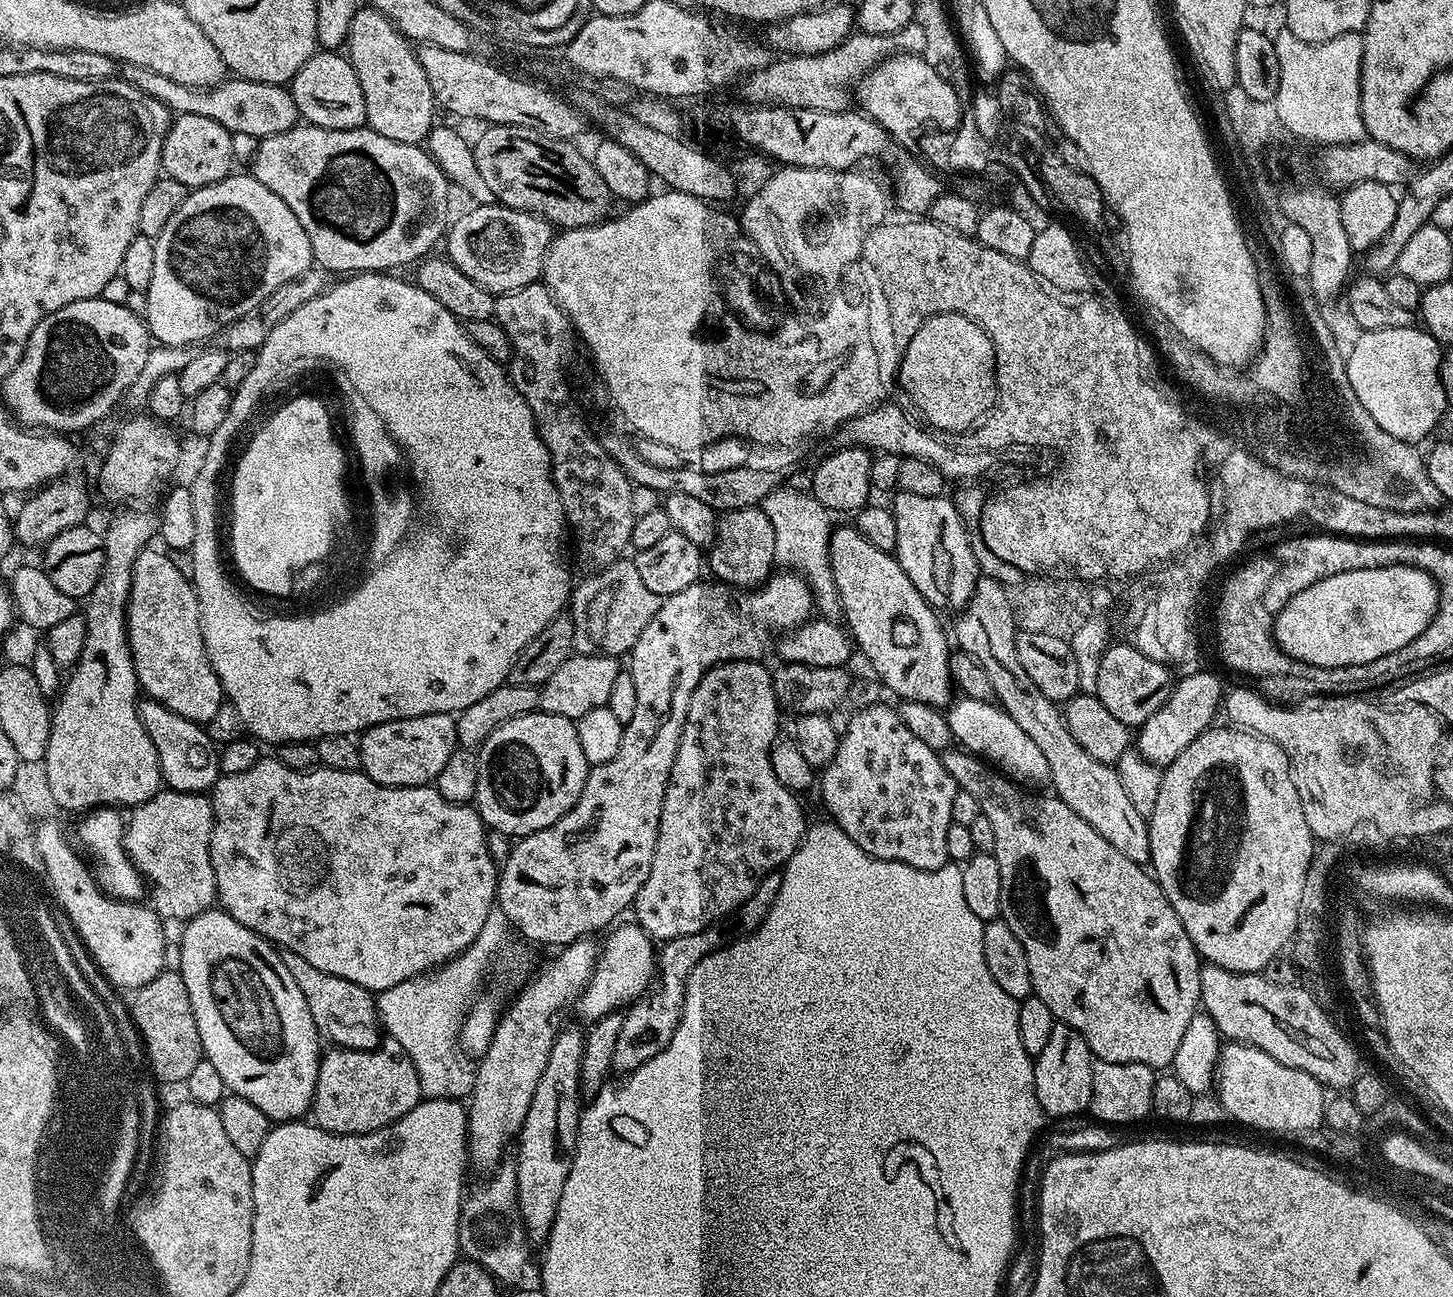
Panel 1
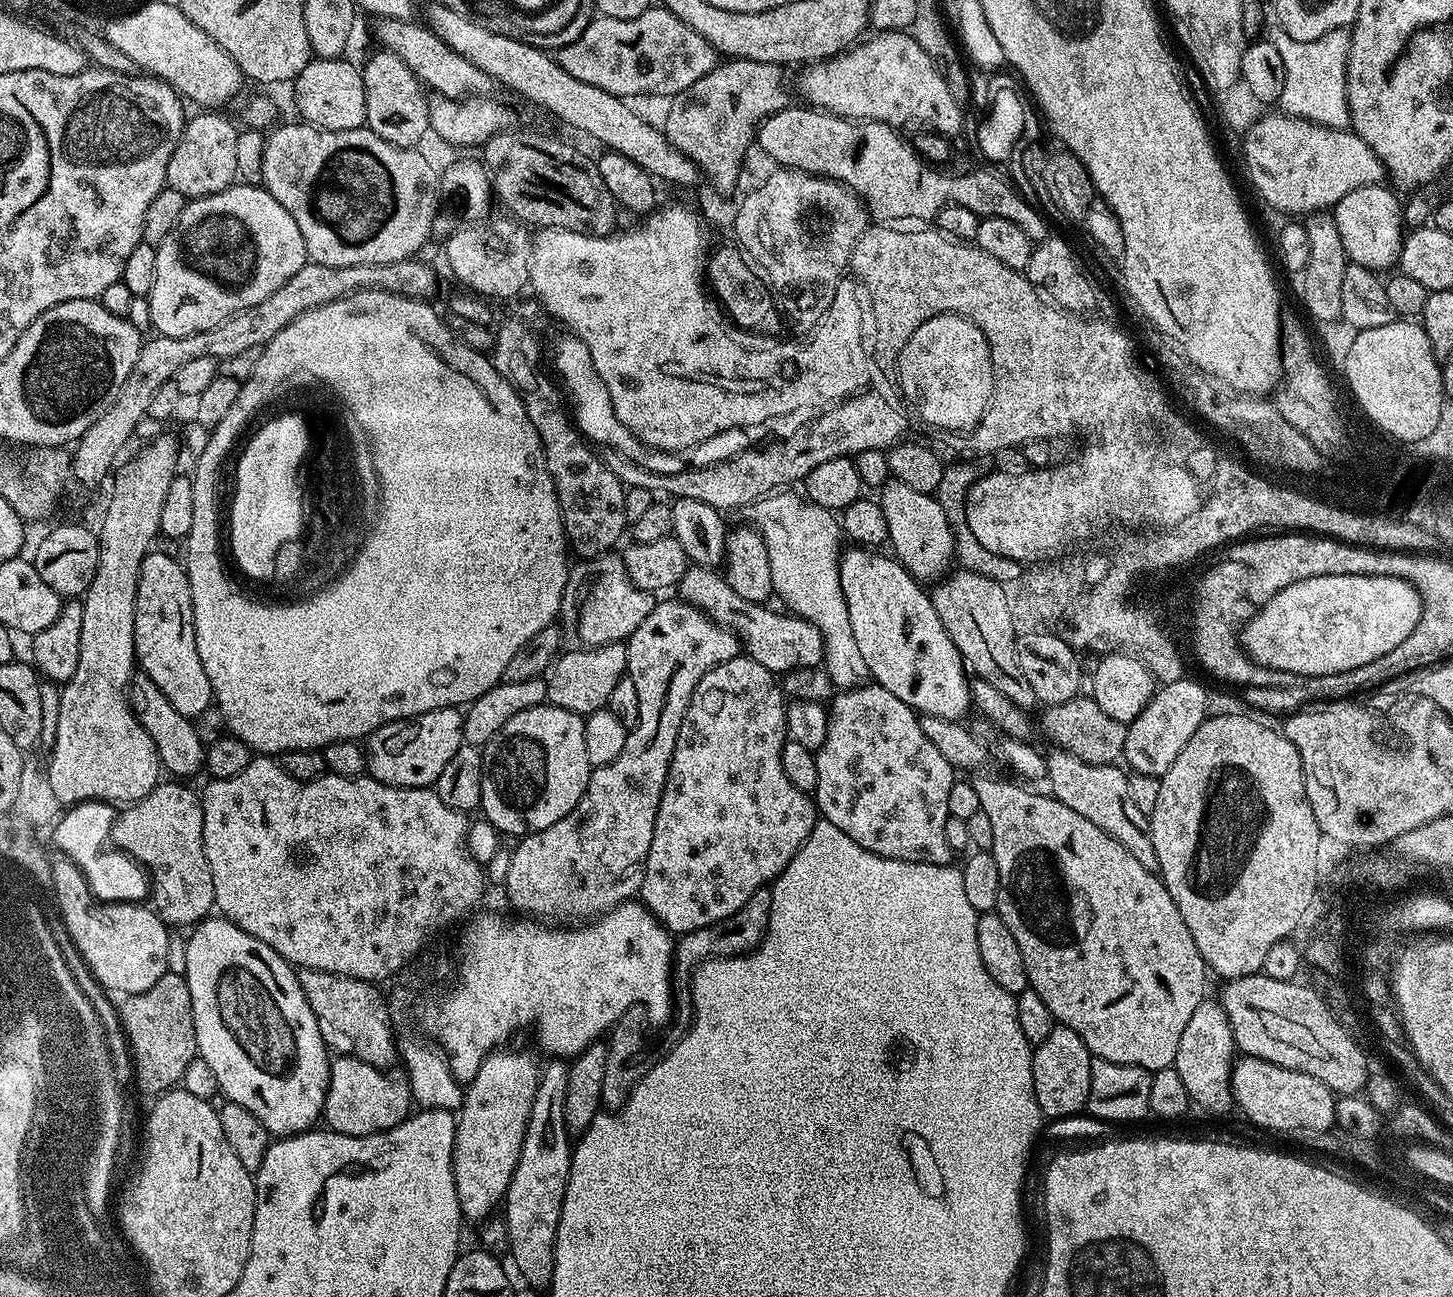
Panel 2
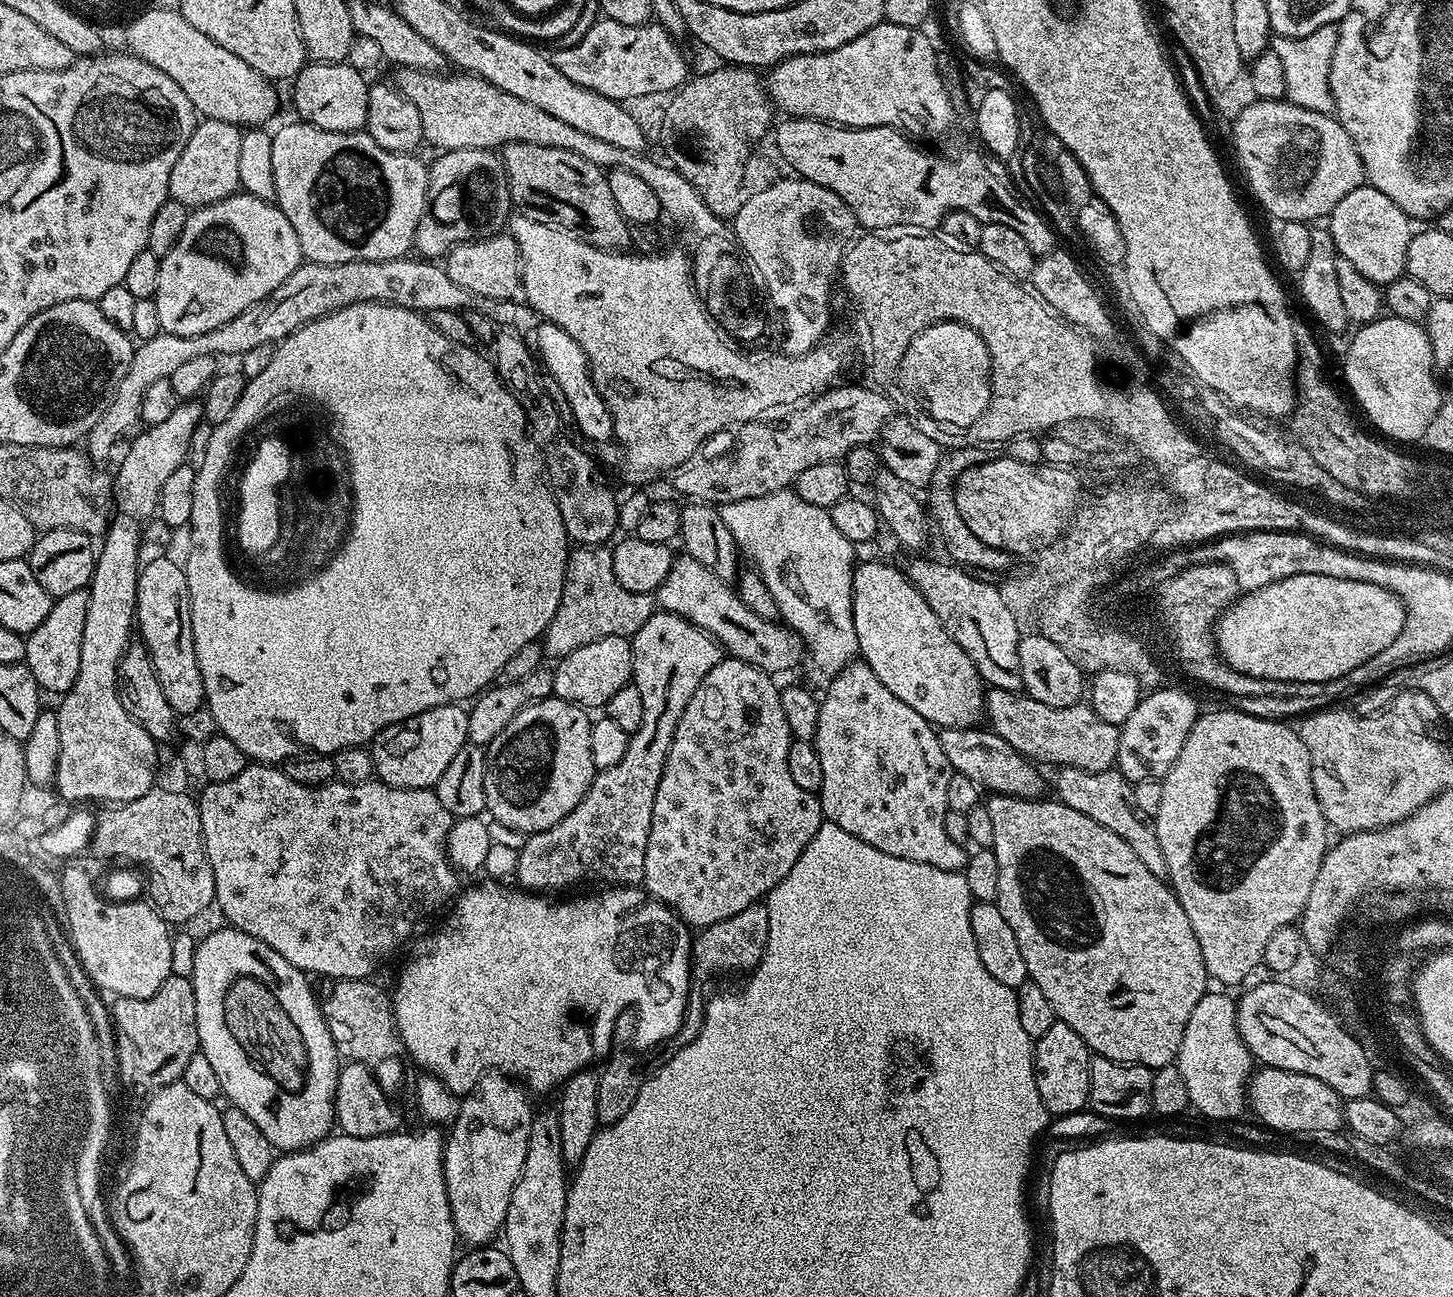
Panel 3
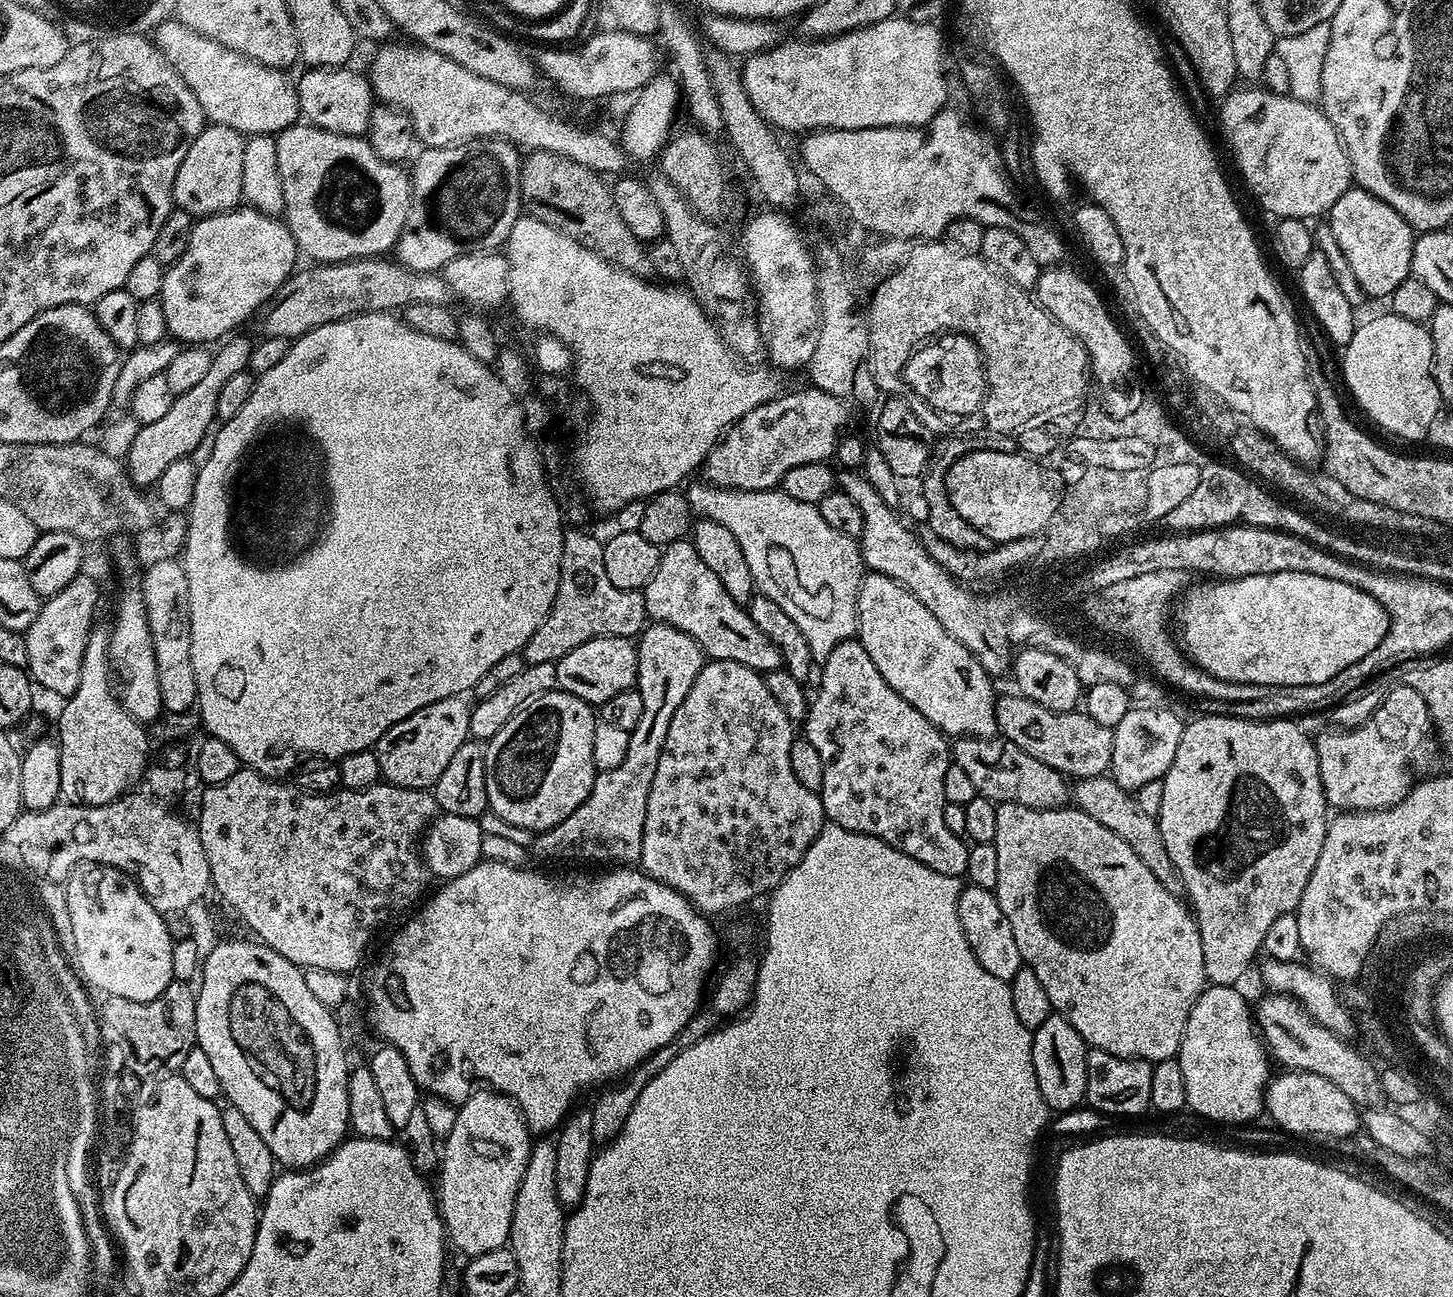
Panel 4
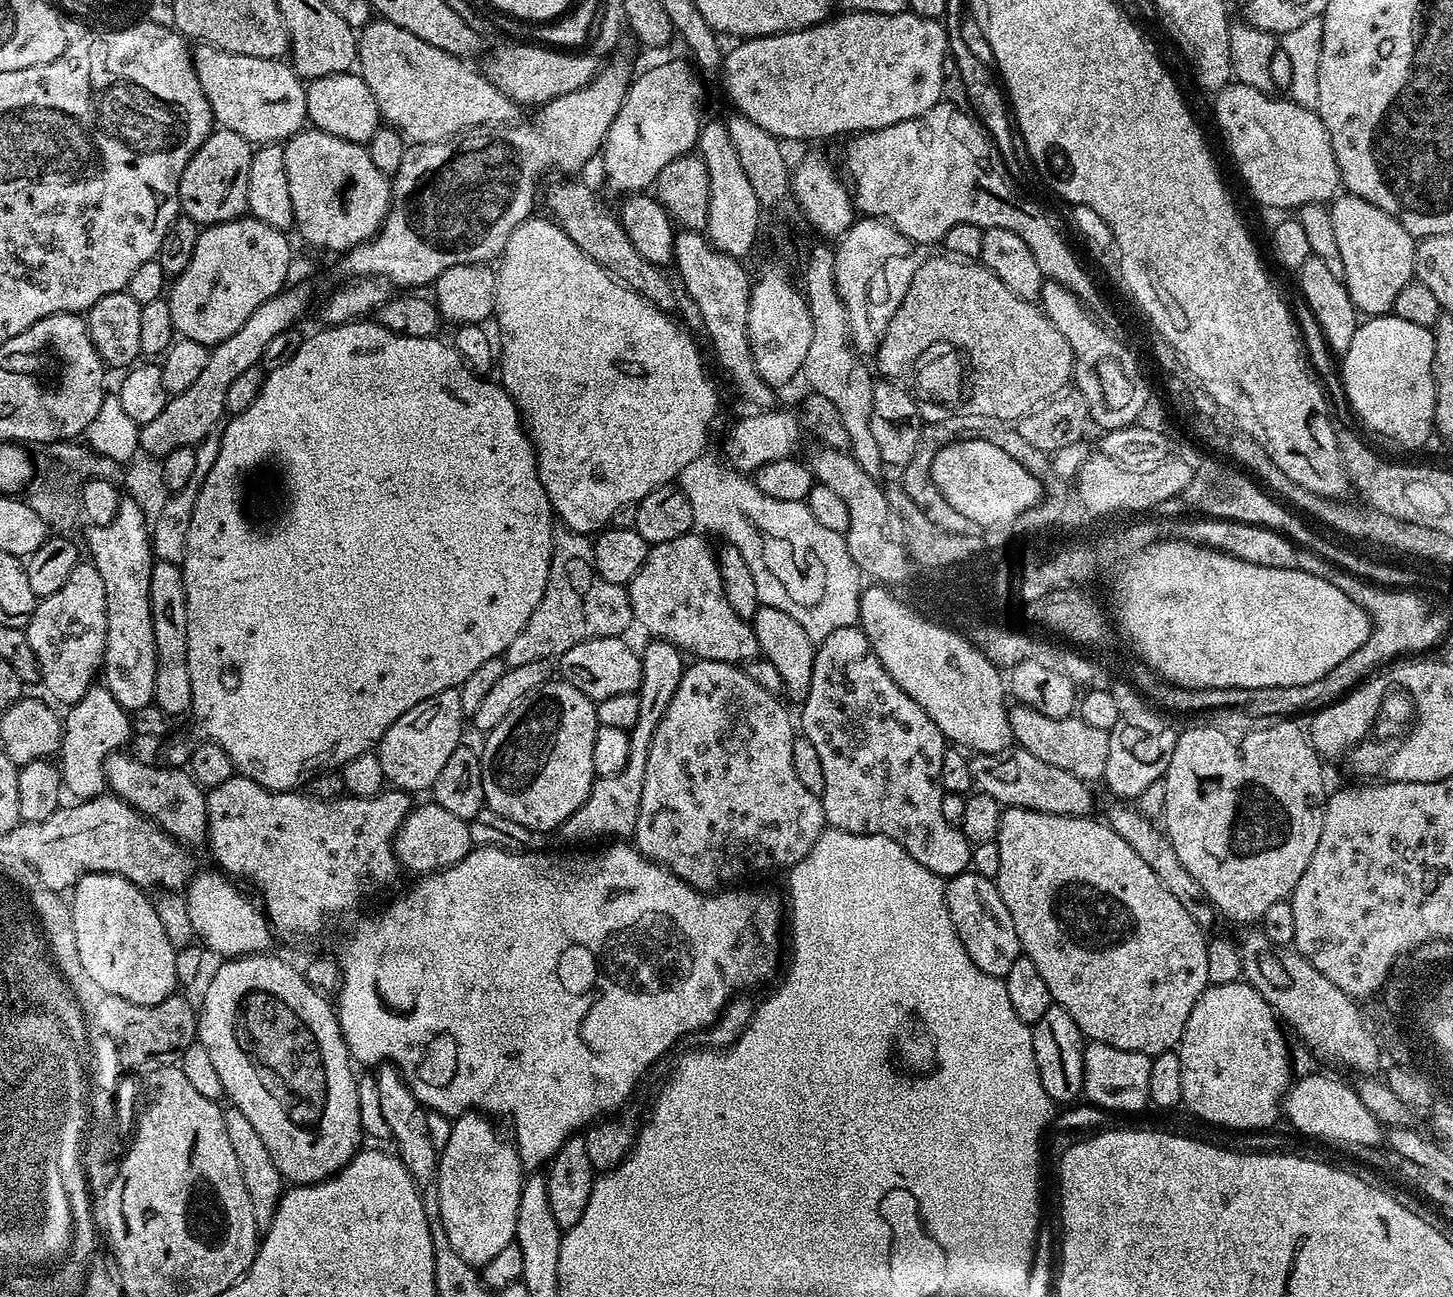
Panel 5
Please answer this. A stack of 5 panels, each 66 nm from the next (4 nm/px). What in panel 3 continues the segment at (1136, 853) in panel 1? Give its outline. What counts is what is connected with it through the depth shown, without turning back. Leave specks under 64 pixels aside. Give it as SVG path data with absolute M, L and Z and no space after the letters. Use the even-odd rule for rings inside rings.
M916 560L909 568L906 568L906 575L911 580L912 585L920 591L922 598L926 598L930 610L934 610L934 614L954 638L954 642L958 642L958 646L962 646L962 650L970 658L970 662L974 662L980 679L984 681L985 685L1002 690L1021 691L1024 683L1018 662L1018 646L1022 633L1014 622L1014 614L1010 614L1006 602L1002 602L1002 594L996 589L995 583L988 581L987 584L984 581L987 579L981 578L955 563L947 563L939 564L936 560ZM1060 768L1056 776L1055 799L1070 806L1070 810L1078 810L1078 814L1086 814L1086 818L1094 818L1098 826L1106 826L1106 830L1114 830L1138 858L1142 858L1142 866L1154 874L1154 878L1168 880L1166 858L1162 854L1162 846L1158 846L1158 834L1153 821L1142 810L1138 810L1135 787L1119 770L1107 772L1087 772L1077 768Z

